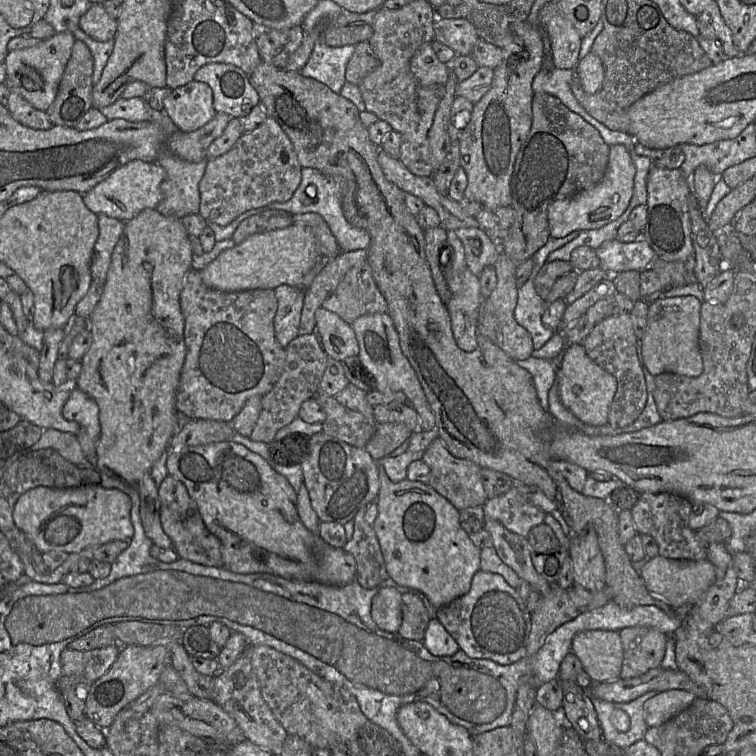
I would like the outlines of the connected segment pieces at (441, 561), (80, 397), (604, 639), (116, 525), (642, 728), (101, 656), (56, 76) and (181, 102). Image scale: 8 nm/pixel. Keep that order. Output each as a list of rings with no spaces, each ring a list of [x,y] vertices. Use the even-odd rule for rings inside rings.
[[[379,465],[378,477],[378,516],[372,528],[379,541],[389,577],[401,586],[423,592],[435,609],[465,595],[471,587],[473,576],[480,570],[481,549],[474,545],[461,527],[460,511],[428,484],[410,481],[407,478],[393,483]]]
[[[75,388],[65,403],[63,416],[80,425],[77,434],[85,458],[97,465],[96,444],[100,436],[99,406],[97,402],[78,388]]]
[[[588,630],[576,634],[572,651],[593,683],[620,678],[623,645],[620,633],[609,630]]]
[[[99,484],[68,489],[37,487],[19,497],[13,509],[13,520],[40,553],[61,551],[72,554],[116,540],[130,542],[134,535],[131,508],[132,500],[128,494],[116,488],[104,488]]]
[[[649,691],[627,703],[591,698],[601,726],[602,738],[621,750],[644,739],[649,728],[644,719],[644,703],[658,693],[659,691]]]
[[[117,645],[88,651],[64,648],[60,655],[62,675],[78,676],[85,686],[91,685],[111,667],[119,653]]]
[[[64,31],[41,40],[33,47],[10,51],[4,62],[6,85],[17,91],[35,109],[46,112],[55,100],[75,40],[71,31]]]
[[[192,80],[178,87],[164,99],[164,111],[182,132],[195,131],[212,120],[216,111],[213,106],[213,92],[205,82]]]

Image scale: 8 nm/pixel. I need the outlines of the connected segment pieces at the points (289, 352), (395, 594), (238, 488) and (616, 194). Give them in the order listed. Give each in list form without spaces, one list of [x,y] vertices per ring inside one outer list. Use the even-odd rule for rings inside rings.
[[[314,333],[298,335],[286,347],[286,359],[282,374],[275,386],[262,397],[261,409],[249,438],[253,441],[271,443],[276,433],[298,417],[302,403],[318,392],[325,371],[328,355]]]
[[[381,587],[371,603],[371,618],[385,632],[397,633],[402,622],[402,594],[393,587]]]
[[[232,439],[200,446],[170,449],[168,474],[180,480],[195,501],[207,529],[221,543],[223,566],[236,574],[268,573],[286,579],[345,586],[355,580],[357,563],[342,548],[328,545],[317,533],[310,532],[297,511],[297,492],[287,479],[276,472],[260,455]]]
[[[622,144],[610,146],[606,172],[597,185],[571,198],[555,201],[549,206],[550,237],[563,238],[574,231],[599,229],[616,220],[625,212],[631,201],[635,174],[636,168],[627,148]]]

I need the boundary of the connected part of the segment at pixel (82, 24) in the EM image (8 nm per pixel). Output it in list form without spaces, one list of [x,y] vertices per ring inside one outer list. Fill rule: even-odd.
[[[92,4],[80,18],[79,27],[92,39],[106,42],[114,39],[117,30],[117,20],[112,18],[102,4]]]

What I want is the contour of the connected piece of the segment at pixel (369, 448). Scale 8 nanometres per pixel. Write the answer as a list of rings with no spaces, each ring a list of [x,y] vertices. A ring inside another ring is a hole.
[[[381,423],[365,446],[365,450],[378,462],[389,456],[413,435],[414,431],[401,423]]]

